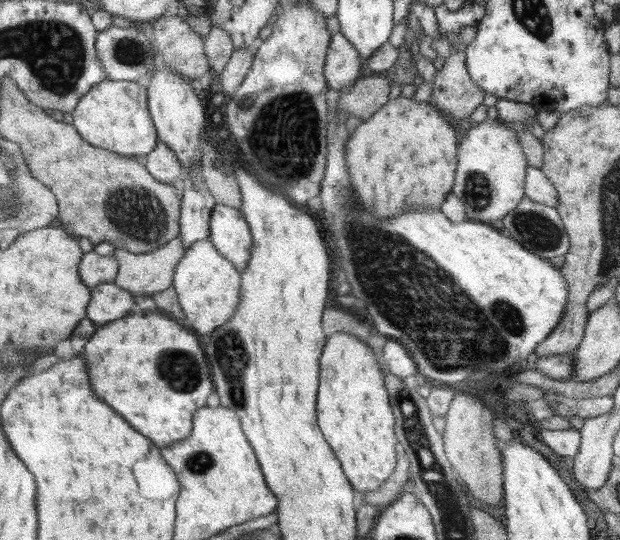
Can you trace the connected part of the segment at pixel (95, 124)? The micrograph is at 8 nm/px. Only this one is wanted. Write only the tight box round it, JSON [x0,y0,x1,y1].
[68,80,159,159]

